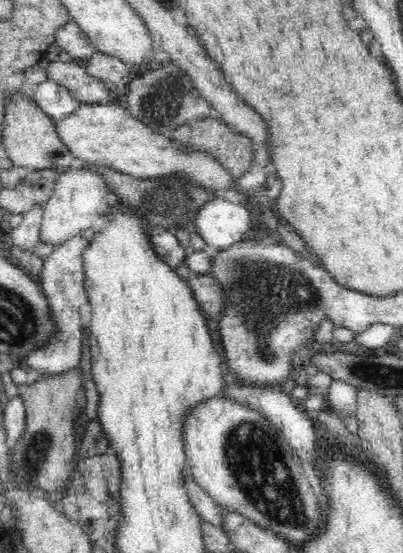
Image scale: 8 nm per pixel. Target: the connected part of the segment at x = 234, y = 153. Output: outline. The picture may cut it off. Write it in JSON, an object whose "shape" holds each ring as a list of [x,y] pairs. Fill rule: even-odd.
{"shape":[[[211,116],[181,125],[169,139],[211,151],[233,175],[243,175],[252,162],[253,138]]]}

